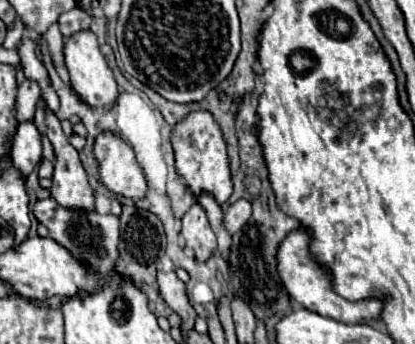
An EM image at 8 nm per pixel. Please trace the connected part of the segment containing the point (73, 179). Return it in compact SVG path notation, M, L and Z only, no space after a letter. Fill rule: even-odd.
M46 110L46 126L48 126L46 136L50 138L56 154L50 188L52 198L66 208L94 210L94 192L88 184L88 176L78 158L78 152L64 136L60 120L48 110Z

